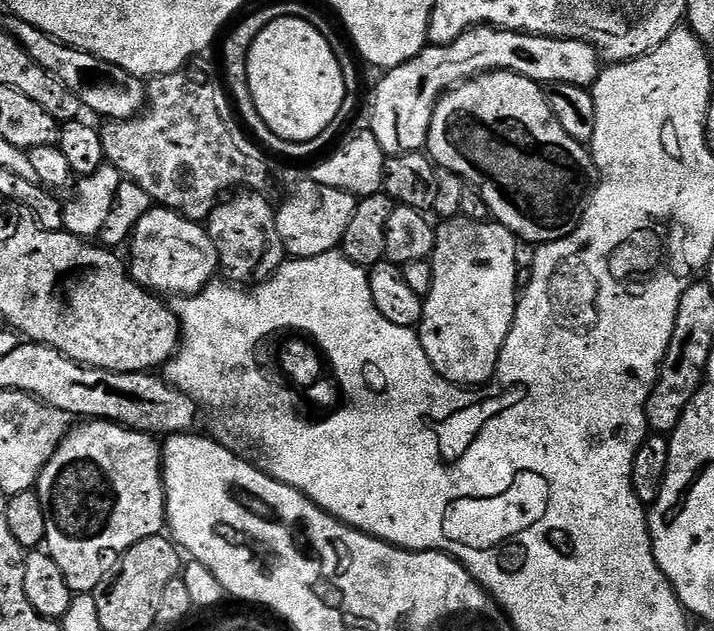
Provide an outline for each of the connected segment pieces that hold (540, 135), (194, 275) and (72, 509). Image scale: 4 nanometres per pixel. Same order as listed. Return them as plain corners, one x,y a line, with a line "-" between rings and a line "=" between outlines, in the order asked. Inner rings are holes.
488,72
448,89
441,96
430,122
426,145
432,163
453,172
482,194
491,219
506,226
531,246
566,238
584,220
584,211
598,183
591,151
562,130
554,110
550,110
545,89
535,80
513,72
=
153,206
149,212
143,214
137,223
130,237
130,247
132,246
132,264
130,260
130,275
137,284
147,288
156,294
169,292
172,298
183,298
195,296
209,284
213,283
220,267
218,250
210,238
207,227
203,223
195,220
187,220
182,214
178,214
169,208
=
88,420
71,429
54,450
50,462
36,479
34,491
46,514
44,544
48,555
58,562
66,582
76,594
95,593
98,582
142,538
159,536
166,528
162,448
147,432
135,432
108,420

